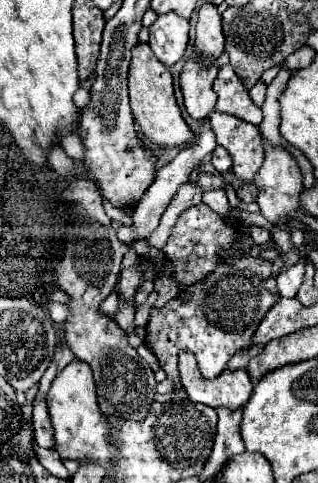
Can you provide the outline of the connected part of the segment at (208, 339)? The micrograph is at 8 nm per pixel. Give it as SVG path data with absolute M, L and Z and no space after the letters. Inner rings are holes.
M219 263L217 269L203 281L183 291L189 297L185 303L179 299L169 301L163 309L153 309L147 323L145 345L157 355L167 377L173 381L175 401L187 399L178 371L178 357L181 351L189 351L197 357L197 365L203 377L213 379L227 369L227 361L239 351L251 345L251 337L257 331L261 319L269 307L279 301L279 295L269 293L263 281L247 269L235 269Z

